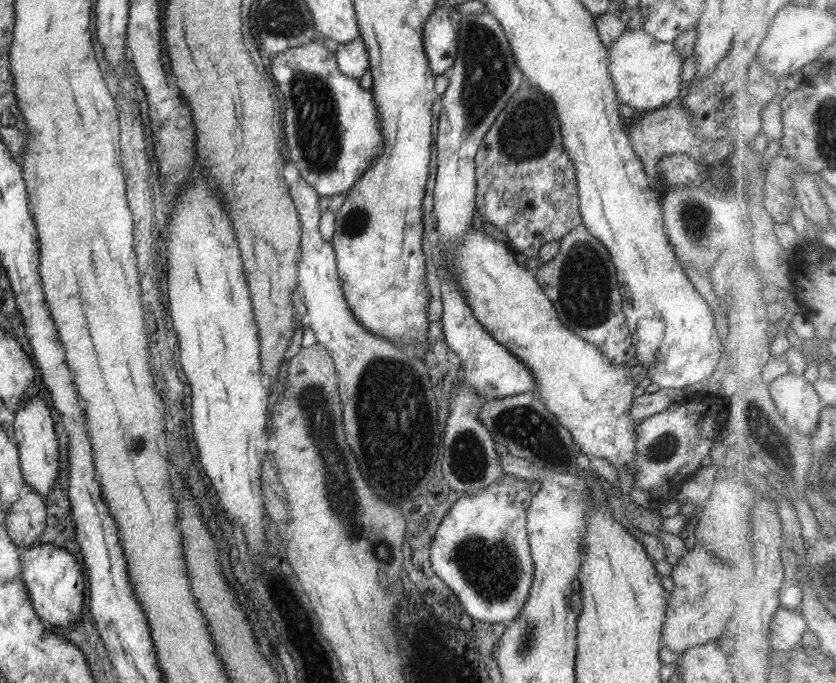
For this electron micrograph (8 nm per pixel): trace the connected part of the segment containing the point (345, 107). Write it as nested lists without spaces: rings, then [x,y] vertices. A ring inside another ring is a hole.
[[[320,35],[316,36],[316,40],[287,48],[270,57],[270,72],[278,84],[283,101],[283,130],[286,133],[283,148],[287,153],[287,160],[295,163],[299,176],[314,188],[320,197],[330,198],[348,193],[381,155],[385,144],[373,92],[362,88],[358,79],[346,76],[339,69],[335,52],[324,45]]]

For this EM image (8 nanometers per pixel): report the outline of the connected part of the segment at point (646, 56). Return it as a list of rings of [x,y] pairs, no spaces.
[[[626,29],[609,46],[608,52],[609,73],[617,92],[617,99],[621,104],[631,106],[640,115],[681,101],[685,92],[680,86],[683,60],[673,42],[660,42],[644,29]]]

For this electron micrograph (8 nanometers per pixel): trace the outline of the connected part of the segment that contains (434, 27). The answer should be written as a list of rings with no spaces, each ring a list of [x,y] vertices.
[[[458,6],[436,7],[423,26],[423,45],[435,76],[452,68],[457,57],[459,26],[464,18]]]

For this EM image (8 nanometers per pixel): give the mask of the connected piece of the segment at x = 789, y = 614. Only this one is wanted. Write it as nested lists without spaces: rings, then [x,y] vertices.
[[[784,607],[777,612],[772,624],[771,645],[781,652],[802,649],[802,643],[811,631],[803,612]]]

